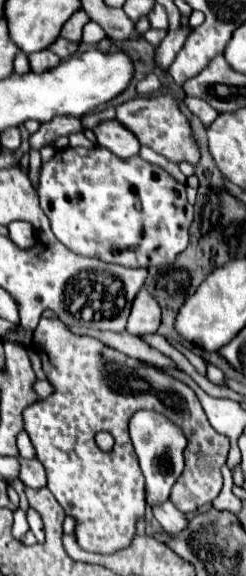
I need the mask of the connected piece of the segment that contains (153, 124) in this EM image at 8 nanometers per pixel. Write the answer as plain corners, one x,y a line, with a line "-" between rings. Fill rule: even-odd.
162,94
162,96
150,96
150,98
134,98
116,108
118,122
128,128
142,146
148,146
156,150
158,154
166,156
170,162
188,162
192,166
200,160
200,148
196,144
196,138
192,134
188,118
180,112
176,98

